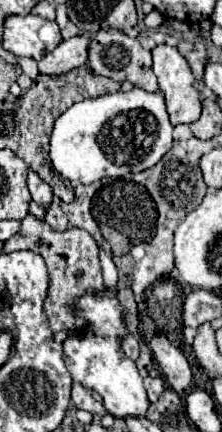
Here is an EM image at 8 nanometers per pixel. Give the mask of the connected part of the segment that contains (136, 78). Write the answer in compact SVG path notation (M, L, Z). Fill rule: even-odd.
M105 30L105 32L97 32L91 38L91 46L89 46L89 66L93 68L95 74L101 76L109 76L117 82L131 82L137 88L143 88L147 92L157 92L157 78L153 74L151 68L151 52L145 50L137 38L127 36L121 30Z

